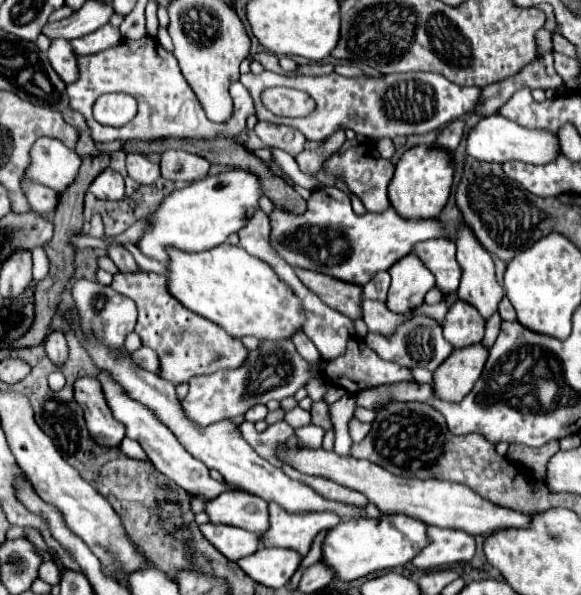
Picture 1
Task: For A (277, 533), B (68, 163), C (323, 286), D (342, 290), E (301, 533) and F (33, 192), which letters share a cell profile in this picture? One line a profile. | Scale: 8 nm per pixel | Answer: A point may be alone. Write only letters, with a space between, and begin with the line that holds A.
A E
B
C D
F

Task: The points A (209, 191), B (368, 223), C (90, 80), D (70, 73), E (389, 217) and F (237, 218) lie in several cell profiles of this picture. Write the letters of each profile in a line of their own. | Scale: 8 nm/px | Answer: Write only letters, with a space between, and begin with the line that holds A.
A F
B E
C
D

